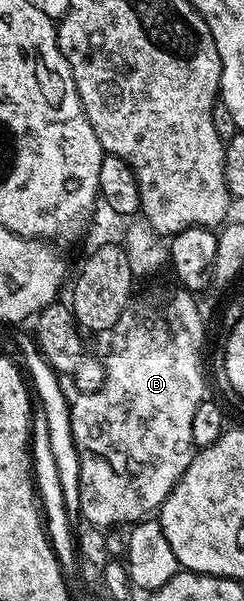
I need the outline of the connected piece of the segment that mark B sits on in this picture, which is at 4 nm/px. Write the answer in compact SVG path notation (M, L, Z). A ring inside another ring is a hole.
M171 287L133 295L122 310L122 318L112 327L108 353L103 353L106 378L102 386L94 394L77 395L70 404L70 426L80 459L80 516L94 528L112 530L115 524L131 526L151 517L180 481L194 455L194 410L206 399L204 372L200 369L204 320L196 305L197 297L186 288Z

